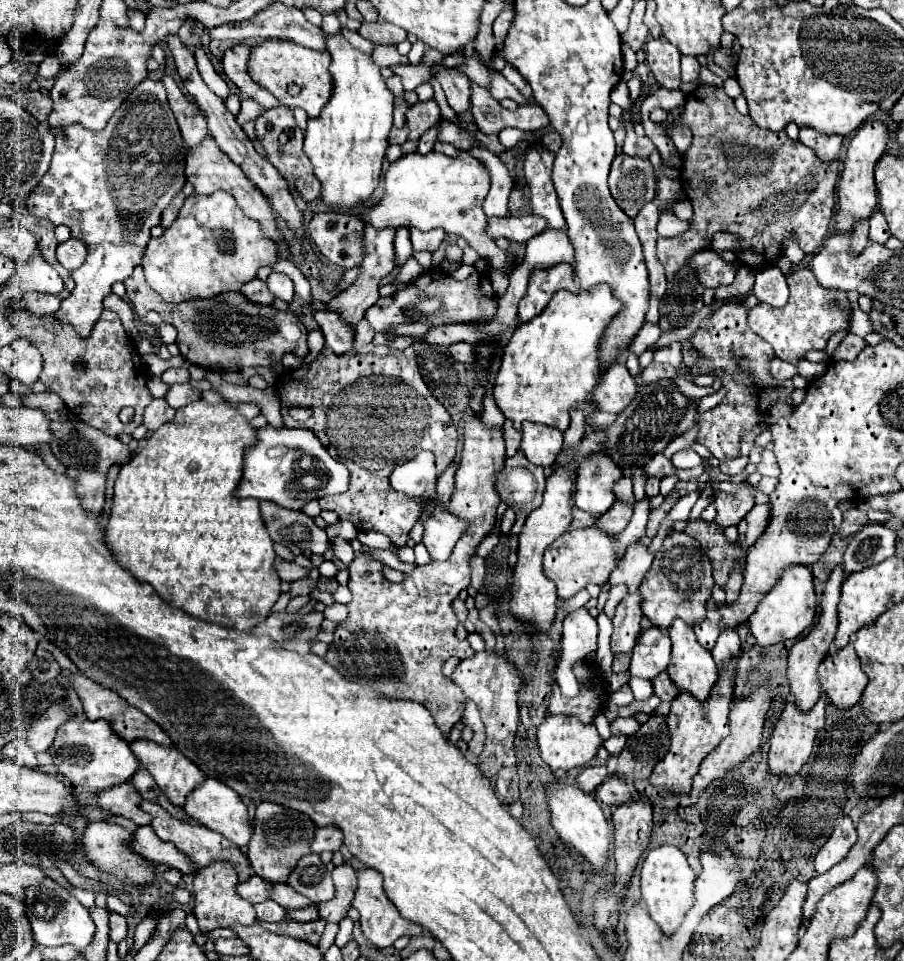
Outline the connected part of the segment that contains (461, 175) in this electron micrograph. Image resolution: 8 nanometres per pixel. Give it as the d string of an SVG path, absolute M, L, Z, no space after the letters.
M430 152L430 154L408 154L402 156L400 160L396 160L394 164L388 166L386 176L384 176L384 192L380 196L380 200L368 208L368 204L360 206L358 210L354 210L354 214L358 212L358 218L368 222L370 226L376 228L388 228L388 226L406 226L406 228L418 228L418 230L432 230L432 228L444 228L446 234L454 234L458 238L464 238L468 242L470 248L474 248L480 256L480 260L486 262L488 268L500 272L500 274L510 274L516 268L516 258L510 250L500 250L494 240L486 234L488 228L488 218L482 210L482 202L488 194L490 188L490 174L486 170L486 166L476 160L470 152L460 152L458 156L444 156L440 152Z

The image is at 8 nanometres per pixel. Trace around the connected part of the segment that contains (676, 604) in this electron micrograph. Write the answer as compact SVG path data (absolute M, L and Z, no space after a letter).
M672 530L662 550L654 556L648 578L640 584L640 594L644 596L642 612L660 630L668 630L676 618L682 618L688 626L696 626L706 618L706 600L712 596L712 586L712 564L700 550L700 544L692 536Z

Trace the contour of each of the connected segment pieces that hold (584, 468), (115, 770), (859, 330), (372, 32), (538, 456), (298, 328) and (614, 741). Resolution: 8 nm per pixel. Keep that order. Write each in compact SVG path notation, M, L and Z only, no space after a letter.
M602 448L578 462L574 502L580 510L600 516L614 504L612 486L622 478L620 466Z
M84 716L74 718L72 722L66 722L64 726L60 726L58 736L48 752L50 752L52 762L56 764L58 772L66 780L70 780L72 786L80 786L80 788L86 788L90 792L108 790L112 786L118 786L118 784L132 780L132 776L136 774L136 770L140 766L140 762L132 754L128 742L124 742L114 732L112 722L106 722L106 720L92 722Z
M848 291L847 297L852 306L852 315L849 325L849 331L864 338L865 336L873 333L872 323L867 313L863 312L858 305L856 298L859 294L856 291Z
M364 22L358 30L358 34L374 44L398 44L402 40L406 40L406 34L404 30L400 30L398 26L392 26L390 22L374 22L374 24L368 24Z
M522 422L520 450L532 464L554 466L558 454L562 452L562 434L552 426Z
M142 266L134 270L134 274L124 282L126 298L138 312L138 316L146 316L146 312L156 310L164 322L172 324L178 330L178 348L180 354L200 366L204 370L228 372L228 370L242 370L248 366L270 366L274 360L288 352L306 356L308 348L308 332L302 322L286 312L278 312L272 306L252 306L240 292L224 292L212 296L208 300L188 300L180 304L164 302L144 280Z
M618 734L618 736L610 736L606 742L604 742L604 748L612 754L612 756L618 756L622 752L626 744L626 736L624 734Z

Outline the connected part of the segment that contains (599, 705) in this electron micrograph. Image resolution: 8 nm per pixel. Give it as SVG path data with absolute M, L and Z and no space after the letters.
M576 662L574 674L580 682L580 692L576 698L564 698L556 678L552 680L552 696L548 700L548 714L568 714L578 718L582 724L592 724L594 718L606 706L606 684L604 676L598 674L596 664Z

